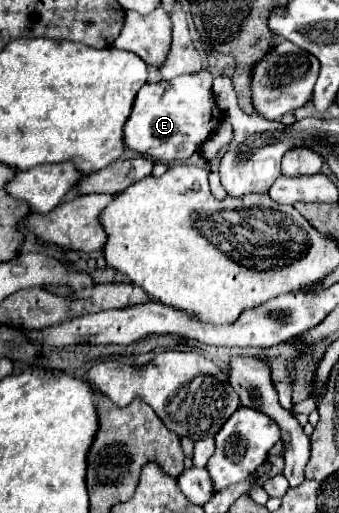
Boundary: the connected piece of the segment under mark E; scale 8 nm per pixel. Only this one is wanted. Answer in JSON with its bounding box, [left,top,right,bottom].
[124,70,222,164]

